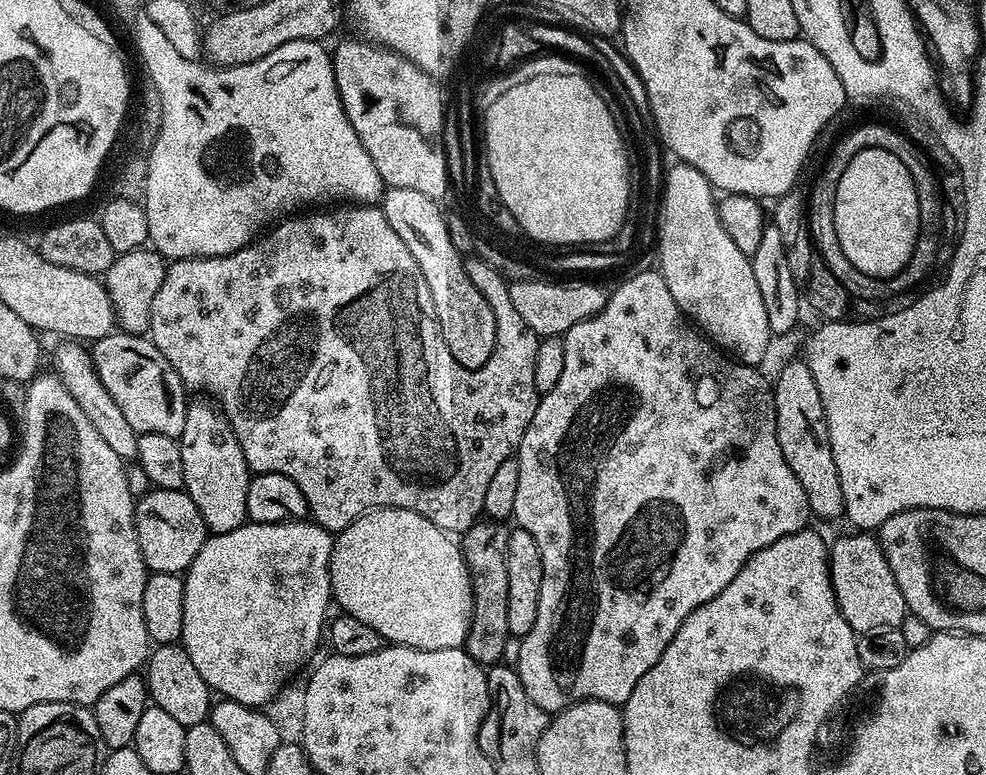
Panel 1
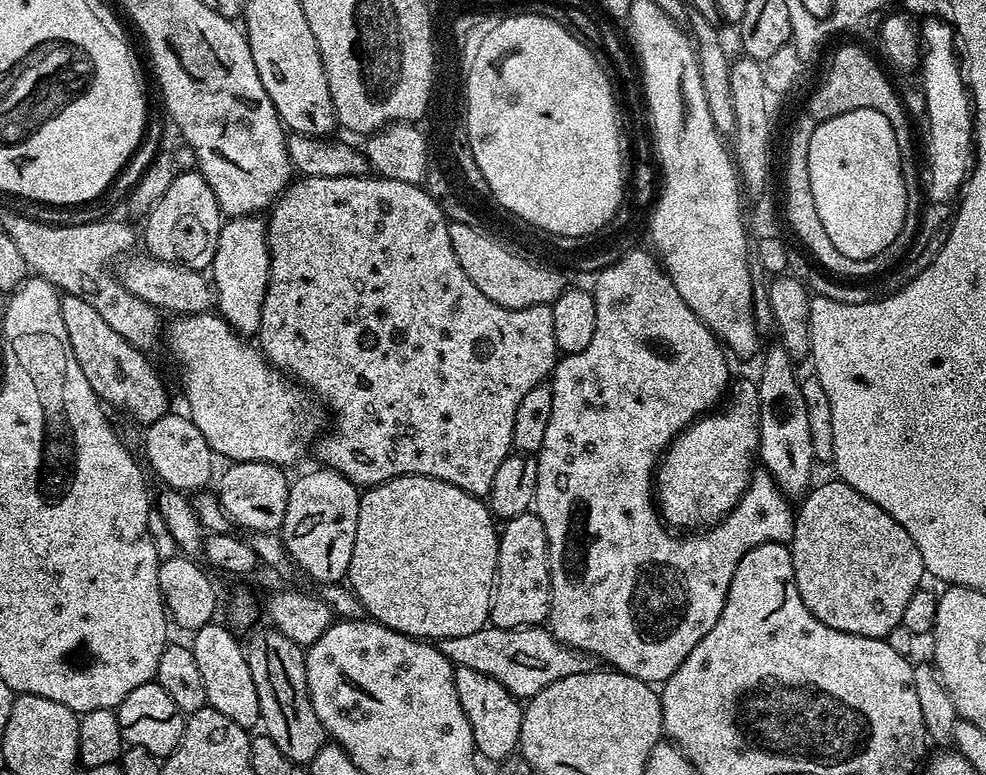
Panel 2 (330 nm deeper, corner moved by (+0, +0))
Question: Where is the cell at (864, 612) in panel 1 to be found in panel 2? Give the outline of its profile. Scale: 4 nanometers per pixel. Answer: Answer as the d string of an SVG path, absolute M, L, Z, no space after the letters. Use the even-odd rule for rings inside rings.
M831 479L825 484L817 483L798 504L796 525L790 541L798 594L802 594L802 602L806 602L814 618L826 622L826 626L875 640L886 638L901 627L906 602L910 602L910 594L921 587L923 580L920 579L925 579L922 554L918 554L914 538L910 538L905 528L898 526L886 510L874 506L870 498L862 498L862 494L858 494L858 490L844 480Z

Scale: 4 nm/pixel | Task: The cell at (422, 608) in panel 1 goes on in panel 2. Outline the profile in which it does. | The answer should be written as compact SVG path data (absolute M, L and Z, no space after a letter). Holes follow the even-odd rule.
M399 476L381 484L365 487L360 494L358 506L358 530L354 534L354 554L350 554L350 566L346 577L347 587L351 588L358 602L362 602L365 613L376 623L403 636L415 636L425 642L439 642L446 638L458 638L461 634L474 634L489 623L492 615L492 593L496 582L496 563L498 562L498 524L491 508L479 496L471 496L466 490L450 482L442 482L433 476Z

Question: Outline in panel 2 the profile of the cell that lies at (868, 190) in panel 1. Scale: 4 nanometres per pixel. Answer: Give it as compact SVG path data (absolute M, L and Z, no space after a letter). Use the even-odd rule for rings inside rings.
M852 112L851 114L841 114L840 120L826 122L816 141L810 146L810 194L813 195L815 209L822 220L823 229L827 231L827 236L834 242L834 245L841 254L848 258L868 259L873 258L880 250L885 250L886 246L897 238L902 230L903 220L908 213L908 191L904 185L904 167L900 165L900 152L896 148L896 140L892 140L892 128L888 128L888 120L884 116L879 116L877 112Z

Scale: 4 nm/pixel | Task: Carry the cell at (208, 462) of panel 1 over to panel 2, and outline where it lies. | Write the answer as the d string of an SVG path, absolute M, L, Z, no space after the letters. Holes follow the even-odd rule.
M259 215L233 216L220 226L218 246L212 259L210 283L214 289L214 304L219 315L231 328L245 338L252 338L260 331L262 302L268 289L270 254L266 224Z

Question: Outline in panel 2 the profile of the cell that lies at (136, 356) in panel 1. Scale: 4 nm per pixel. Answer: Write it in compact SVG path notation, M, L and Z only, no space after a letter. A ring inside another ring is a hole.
M65 295L60 301L60 309L74 358L78 358L82 374L86 374L86 382L90 382L92 389L109 409L117 408L133 416L140 426L153 424L158 422L158 418L169 415L168 392L155 366L144 357L147 355L141 349L126 342L118 330L110 330L102 314L82 298Z

